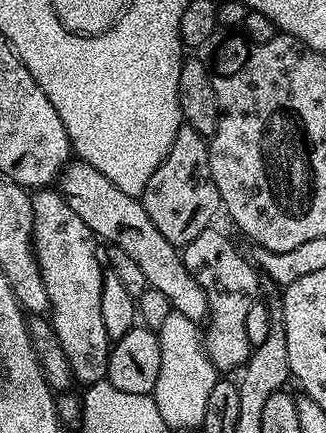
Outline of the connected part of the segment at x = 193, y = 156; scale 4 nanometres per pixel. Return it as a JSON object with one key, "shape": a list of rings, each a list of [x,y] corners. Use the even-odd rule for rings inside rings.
{"shape":[[[181,125],[178,136],[160,167],[150,176],[142,201],[158,232],[178,248],[189,246],[204,230],[213,225],[222,203],[214,172],[210,172],[210,142],[192,126]]]}

